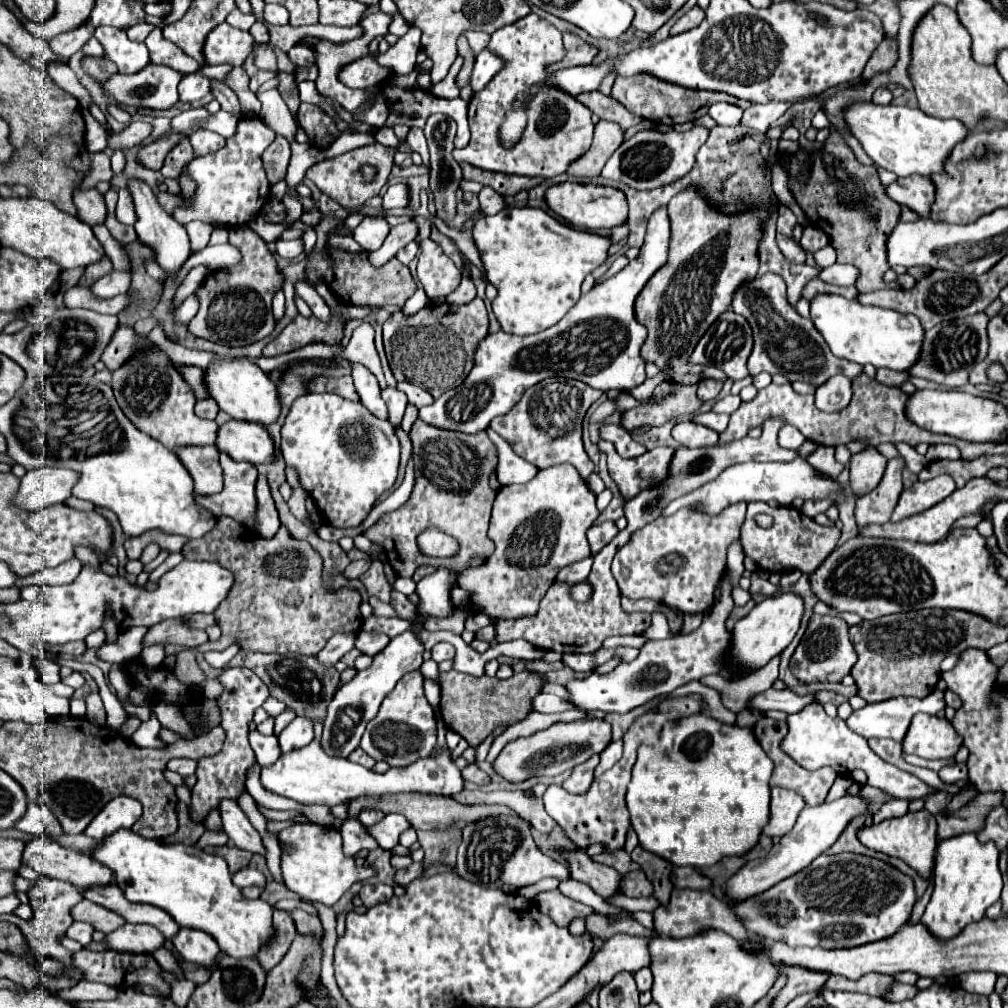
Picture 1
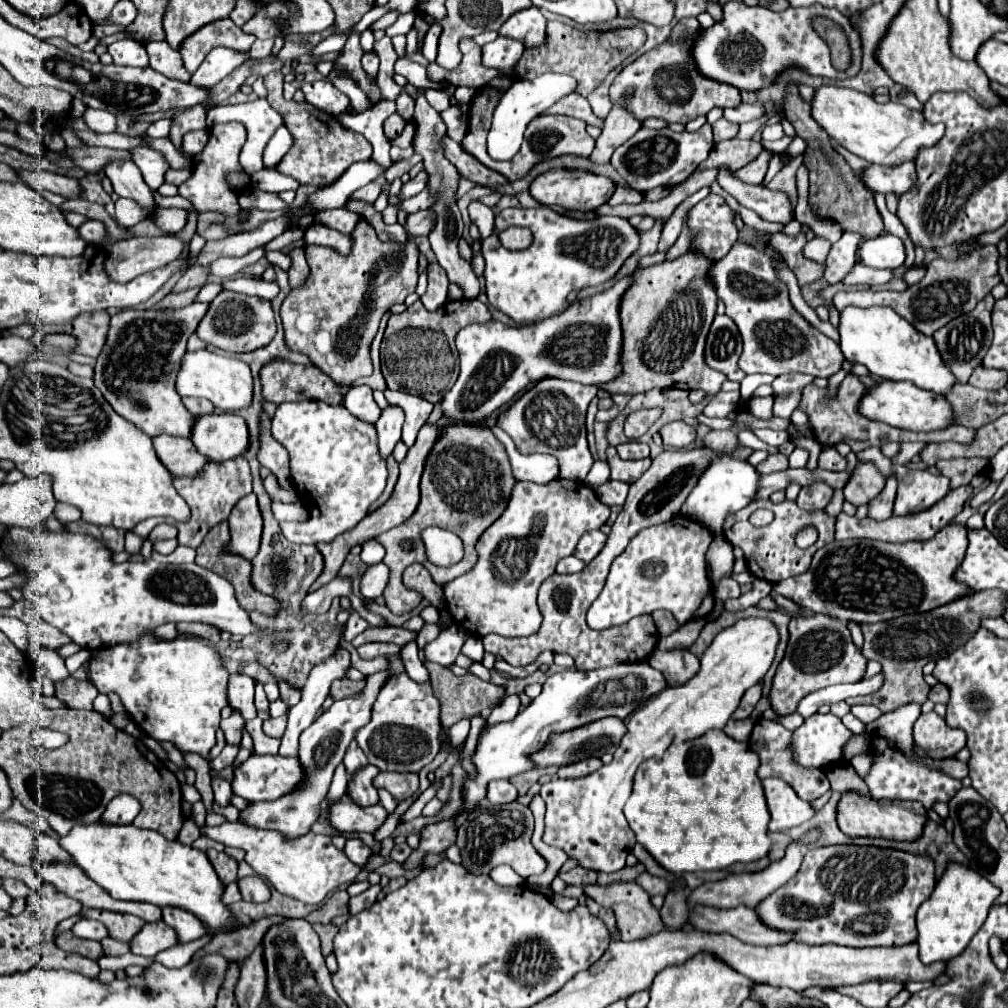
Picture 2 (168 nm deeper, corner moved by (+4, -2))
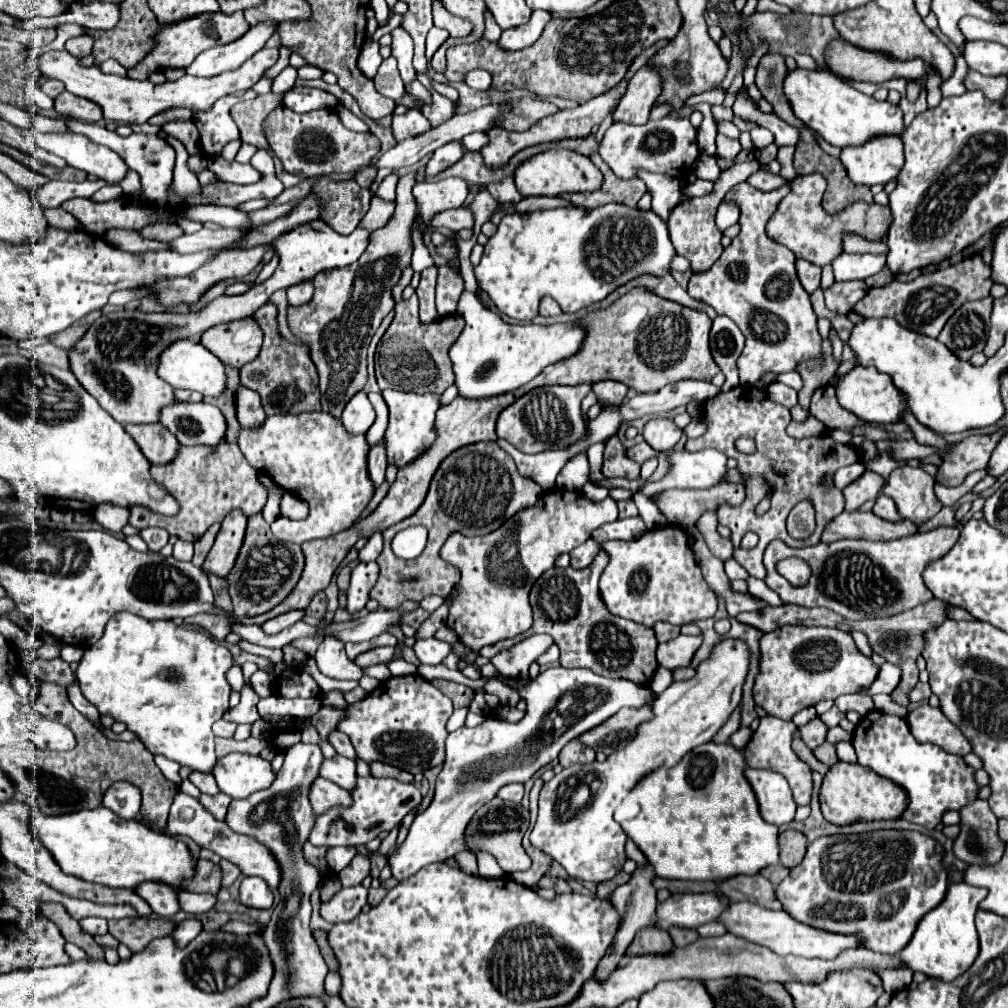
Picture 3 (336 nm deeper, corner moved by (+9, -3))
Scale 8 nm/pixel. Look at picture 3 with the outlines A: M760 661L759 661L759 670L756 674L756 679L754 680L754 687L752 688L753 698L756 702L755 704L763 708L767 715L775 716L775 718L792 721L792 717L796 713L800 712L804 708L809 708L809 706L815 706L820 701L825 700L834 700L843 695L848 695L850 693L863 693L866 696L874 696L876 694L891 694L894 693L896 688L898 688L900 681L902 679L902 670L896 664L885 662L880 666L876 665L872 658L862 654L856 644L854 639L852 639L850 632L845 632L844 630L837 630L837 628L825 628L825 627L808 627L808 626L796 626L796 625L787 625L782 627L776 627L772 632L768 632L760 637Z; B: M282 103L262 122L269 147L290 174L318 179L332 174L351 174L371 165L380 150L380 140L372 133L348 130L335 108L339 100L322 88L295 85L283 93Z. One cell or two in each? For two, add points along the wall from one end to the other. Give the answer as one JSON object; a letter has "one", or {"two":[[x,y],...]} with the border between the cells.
{"A":{"two":[[881,667],[873,682],[862,692]]},"B":{"two":[[281,105],[283,104],[299,113],[323,107],[332,107],[334,109]]}}

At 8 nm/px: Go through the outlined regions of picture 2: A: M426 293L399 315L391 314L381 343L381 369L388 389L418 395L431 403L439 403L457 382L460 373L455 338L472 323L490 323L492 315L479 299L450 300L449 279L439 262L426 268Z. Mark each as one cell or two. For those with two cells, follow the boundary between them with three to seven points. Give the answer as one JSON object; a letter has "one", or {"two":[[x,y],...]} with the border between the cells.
{"A":{"two":[[449,299],[431,311],[422,304],[421,300]]}}

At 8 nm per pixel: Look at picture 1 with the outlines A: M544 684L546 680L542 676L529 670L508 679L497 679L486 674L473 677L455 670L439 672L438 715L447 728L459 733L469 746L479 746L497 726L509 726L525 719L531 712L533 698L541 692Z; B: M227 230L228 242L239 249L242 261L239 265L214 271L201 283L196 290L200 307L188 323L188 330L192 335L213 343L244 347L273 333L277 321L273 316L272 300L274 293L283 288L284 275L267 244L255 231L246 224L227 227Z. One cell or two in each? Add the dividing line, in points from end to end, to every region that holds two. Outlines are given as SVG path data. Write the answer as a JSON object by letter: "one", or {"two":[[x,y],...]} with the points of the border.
{"A":"one","B":"one"}

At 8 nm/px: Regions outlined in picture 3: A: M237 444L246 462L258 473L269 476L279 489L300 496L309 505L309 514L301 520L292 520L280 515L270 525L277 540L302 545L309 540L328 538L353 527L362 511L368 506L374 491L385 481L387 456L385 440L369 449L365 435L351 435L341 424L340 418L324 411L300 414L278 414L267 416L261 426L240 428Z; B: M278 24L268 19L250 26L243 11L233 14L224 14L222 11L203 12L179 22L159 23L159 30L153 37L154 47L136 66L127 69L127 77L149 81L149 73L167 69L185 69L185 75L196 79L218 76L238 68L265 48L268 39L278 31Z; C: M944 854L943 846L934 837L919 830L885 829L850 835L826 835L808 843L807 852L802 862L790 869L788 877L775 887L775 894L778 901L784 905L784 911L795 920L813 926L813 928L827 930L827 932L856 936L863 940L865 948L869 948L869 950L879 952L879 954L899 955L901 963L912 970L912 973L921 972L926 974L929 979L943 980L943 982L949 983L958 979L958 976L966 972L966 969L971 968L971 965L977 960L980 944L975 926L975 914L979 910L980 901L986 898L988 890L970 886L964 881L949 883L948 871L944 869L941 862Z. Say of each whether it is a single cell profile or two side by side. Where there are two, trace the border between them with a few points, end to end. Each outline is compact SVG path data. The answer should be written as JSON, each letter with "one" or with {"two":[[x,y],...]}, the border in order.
{"A":{"two":[[369,449],[366,467],[374,489]]},"B":{"two":[[250,26],[236,39],[204,49],[184,68]]},"C":{"two":[[949,883],[943,899],[917,924],[910,939],[899,954]]}}

